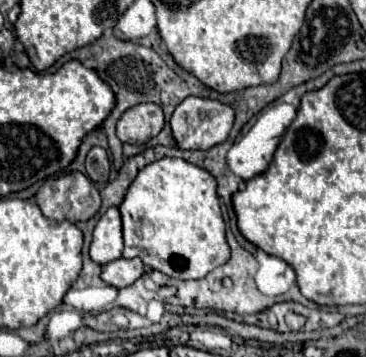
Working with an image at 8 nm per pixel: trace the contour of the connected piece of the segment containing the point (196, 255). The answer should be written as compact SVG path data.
M161 158L139 170L119 210L123 216L125 238L123 258L141 258L143 264L151 266L153 270L159 270L179 280L199 280L231 258L231 250L225 240L225 222L217 196L217 180L207 170L183 158Z

